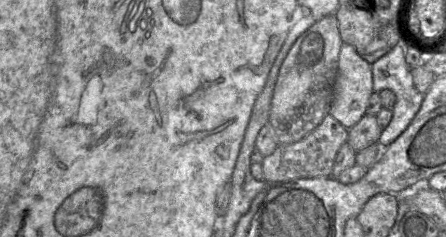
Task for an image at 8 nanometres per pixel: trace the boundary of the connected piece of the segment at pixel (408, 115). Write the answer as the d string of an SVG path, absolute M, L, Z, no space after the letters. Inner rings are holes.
M400 39L387 54L371 64L373 77L373 91L380 92L384 89L392 90L396 95L396 102L392 108L392 118L390 123L382 129L379 137L379 143L384 147L388 147L393 143L409 126L417 112L419 111L424 99L424 94L419 92L413 83L411 69L405 60L405 51L407 45Z

